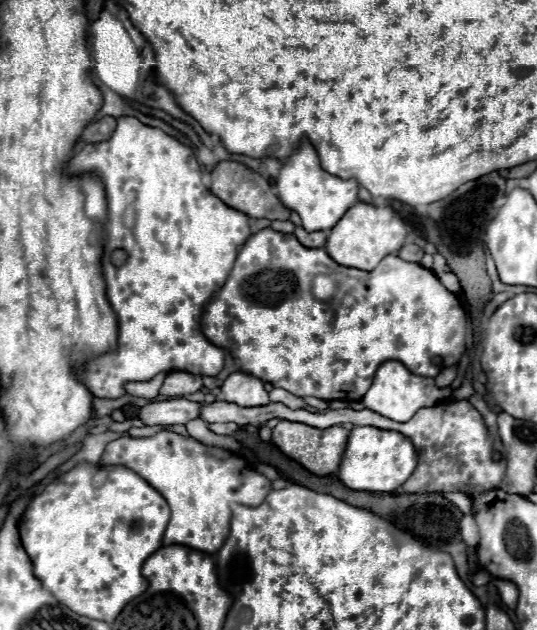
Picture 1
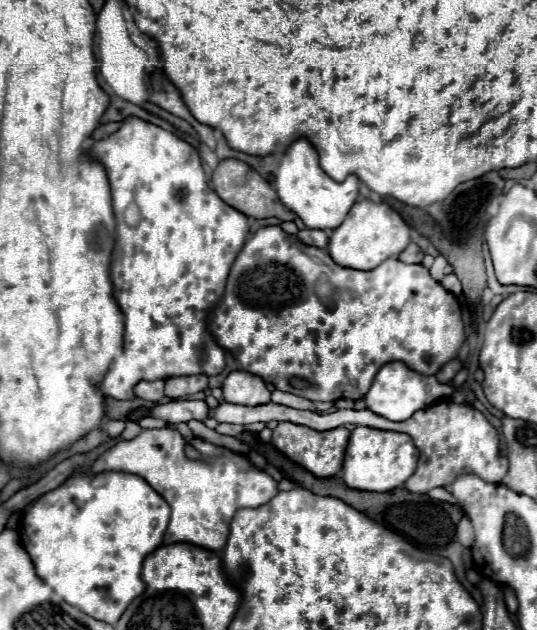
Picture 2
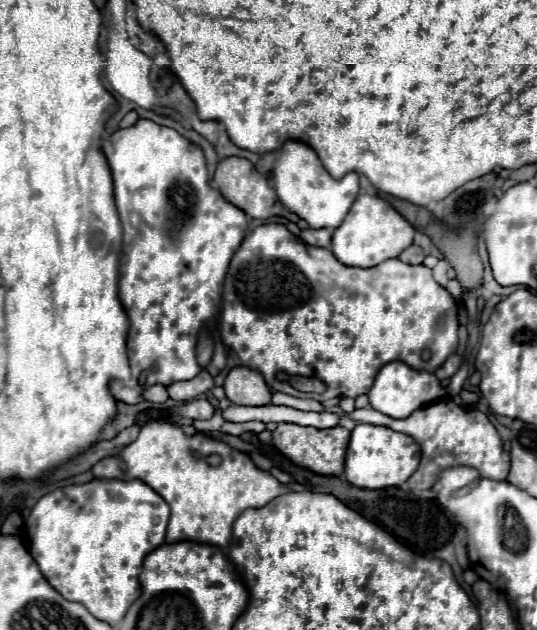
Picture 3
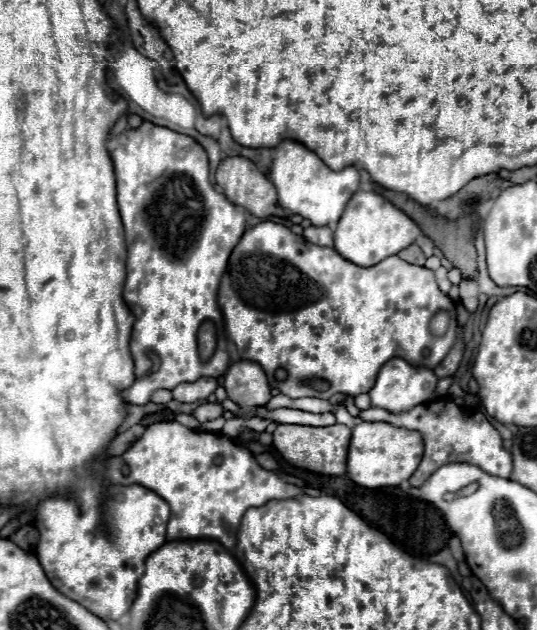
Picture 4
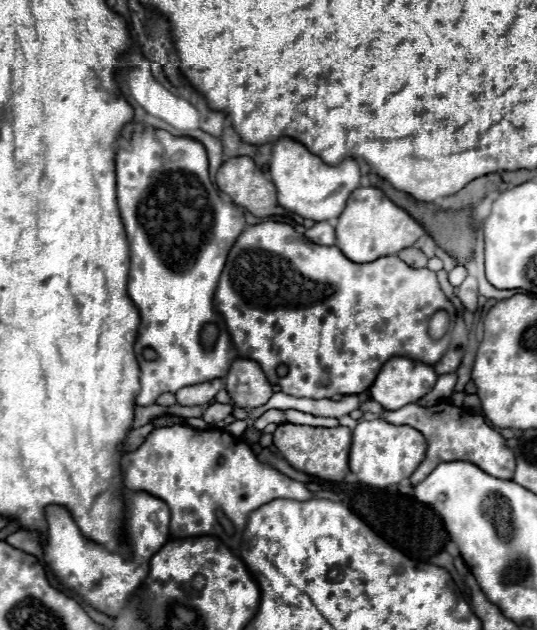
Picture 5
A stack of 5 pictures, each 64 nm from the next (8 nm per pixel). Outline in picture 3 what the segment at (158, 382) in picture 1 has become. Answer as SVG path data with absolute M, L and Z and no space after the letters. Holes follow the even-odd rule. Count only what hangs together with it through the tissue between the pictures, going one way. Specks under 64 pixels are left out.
M154 384L154 386L144 388L142 396L144 396L148 402L166 402L166 400L168 400L166 386L162 386L162 384Z

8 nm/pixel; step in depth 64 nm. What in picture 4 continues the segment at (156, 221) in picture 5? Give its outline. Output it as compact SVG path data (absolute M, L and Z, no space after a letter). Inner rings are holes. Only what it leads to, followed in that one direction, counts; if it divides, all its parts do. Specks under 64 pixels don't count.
M142 122L140 128L130 128L116 136L116 146L110 150L116 188L118 208L126 230L126 280L122 298L134 314L130 354L134 360L136 382L124 390L128 404L148 404L150 394L158 388L170 390L182 382L194 382L202 376L218 378L228 366L228 352L224 336L218 338L218 346L210 362L202 362L198 356L198 328L202 322L220 322L222 314L218 308L220 278L226 270L228 258L242 234L246 232L246 214L242 208L218 194L208 180L208 158L204 148L190 136L178 134L170 128Z

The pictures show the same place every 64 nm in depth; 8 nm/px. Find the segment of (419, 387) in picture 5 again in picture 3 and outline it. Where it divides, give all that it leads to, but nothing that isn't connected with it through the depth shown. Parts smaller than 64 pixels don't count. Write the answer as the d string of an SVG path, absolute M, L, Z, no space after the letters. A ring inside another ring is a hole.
M388 362L386 366L382 366L370 392L368 392L370 406L390 418L396 418L396 420L408 418L414 410L424 408L426 404L430 404L442 396L446 396L446 388L440 386L440 380L434 374L412 370L404 362Z

